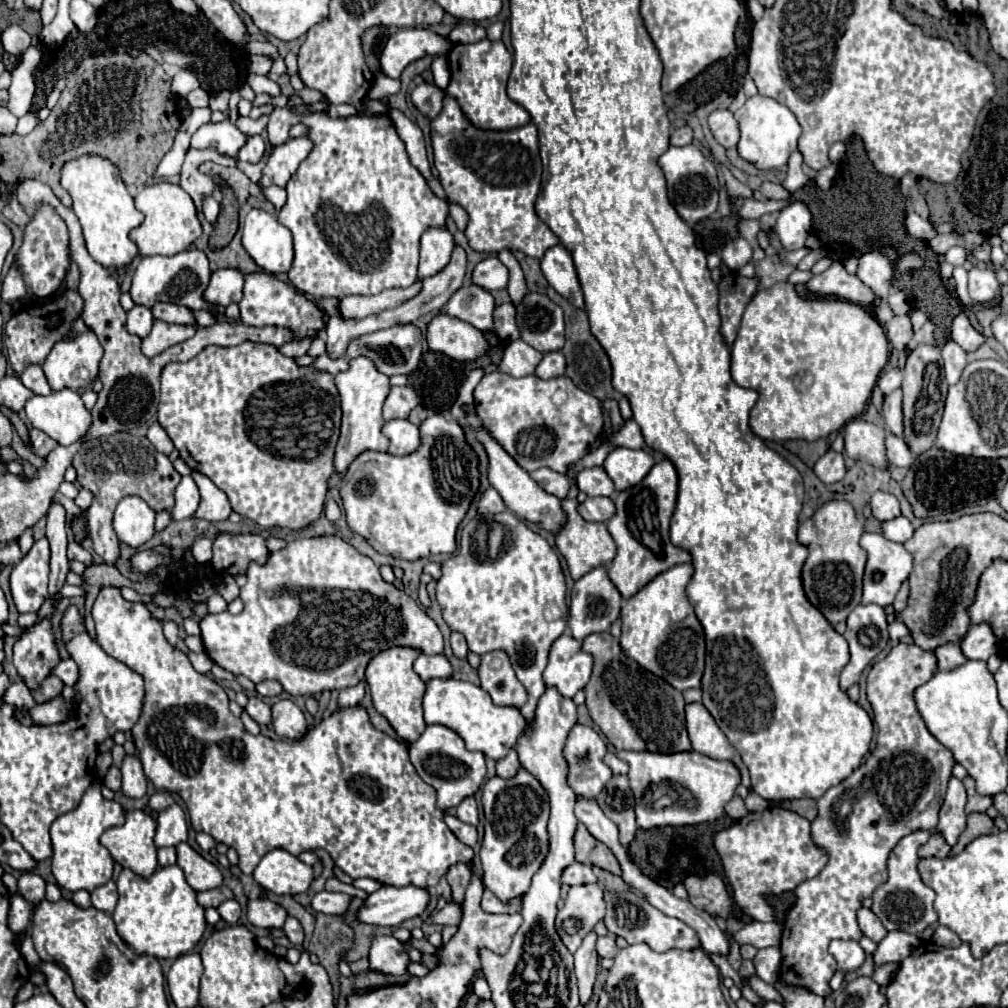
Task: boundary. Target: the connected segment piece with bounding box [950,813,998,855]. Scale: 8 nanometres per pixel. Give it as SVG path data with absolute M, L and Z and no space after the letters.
M970 813L968 815L968 827L964 829L964 833L960 835L958 843L952 847L950 855L958 855L970 841L974 841L980 835L988 835L988 833L996 833L998 827L994 825L994 821L986 815L986 813Z

